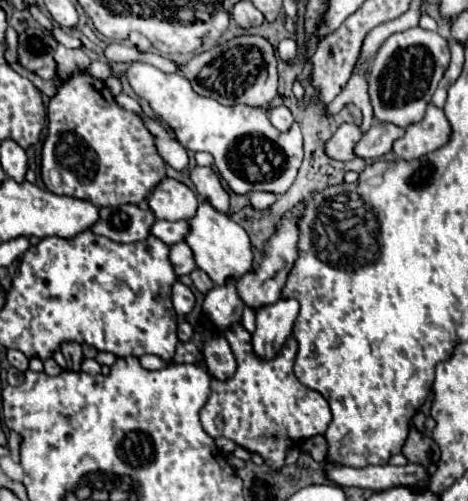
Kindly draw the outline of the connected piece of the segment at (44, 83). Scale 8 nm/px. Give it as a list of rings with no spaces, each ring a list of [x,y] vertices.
[[[18,66],[18,72],[22,74],[22,76],[26,76],[40,92],[44,92],[46,96],[52,96],[52,94],[56,94],[56,88],[58,88],[58,82],[54,82],[54,80],[42,80],[40,76],[36,76],[34,72],[30,72],[30,70],[26,70],[26,68],[22,68],[22,66]]]

